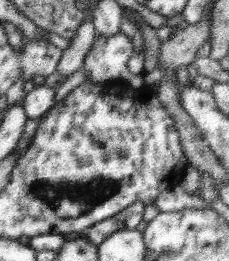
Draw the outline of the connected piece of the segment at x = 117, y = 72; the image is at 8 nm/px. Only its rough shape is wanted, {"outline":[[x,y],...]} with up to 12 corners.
{"outline":[[122,31],[96,38],[85,56],[87,82],[121,79],[138,91],[129,72],[132,41]]}

